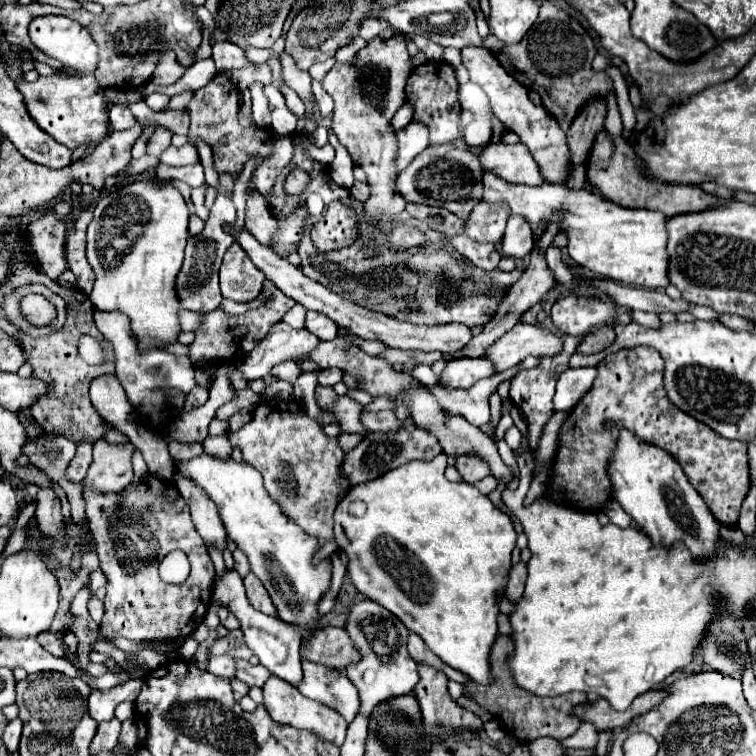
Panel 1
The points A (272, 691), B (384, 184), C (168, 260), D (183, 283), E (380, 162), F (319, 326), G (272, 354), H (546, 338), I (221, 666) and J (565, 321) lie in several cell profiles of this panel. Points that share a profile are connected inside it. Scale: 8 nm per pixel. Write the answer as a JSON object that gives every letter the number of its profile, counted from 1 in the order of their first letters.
{"A":1,"B":2,"C":3,"D":4,"E":2,"F":5,"G":6,"H":7,"I":8,"J":9}

